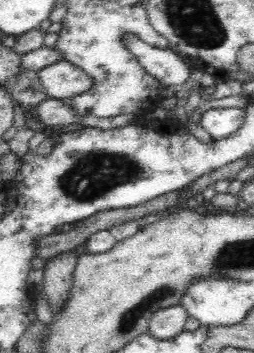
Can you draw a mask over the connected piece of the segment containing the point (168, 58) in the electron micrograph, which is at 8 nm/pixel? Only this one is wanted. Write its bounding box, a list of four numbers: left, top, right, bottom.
[123,34,190,87]

